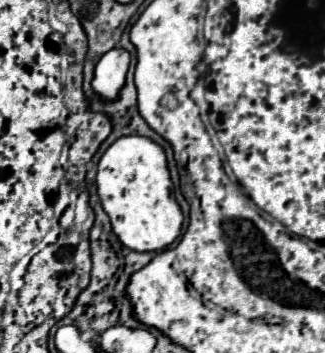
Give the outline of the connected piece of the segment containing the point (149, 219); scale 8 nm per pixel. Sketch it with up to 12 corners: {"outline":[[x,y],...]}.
{"outline":[[123,136],[97,192],[135,252],[171,246],[183,214],[165,152]]}

